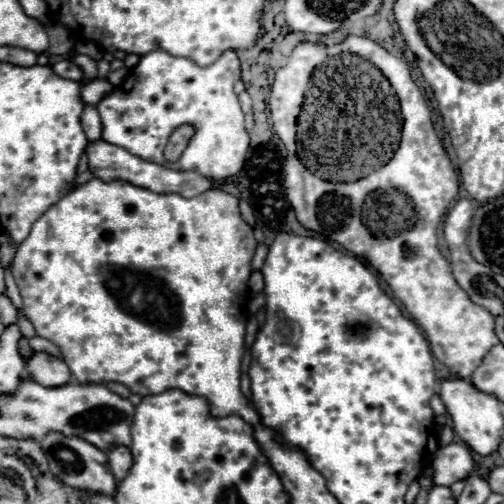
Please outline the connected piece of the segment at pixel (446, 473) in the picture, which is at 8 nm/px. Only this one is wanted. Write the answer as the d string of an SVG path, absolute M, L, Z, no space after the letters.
M448 444L440 448L432 458L434 468L434 484L450 486L458 480L468 478L470 470L474 466L474 458L468 446L464 444Z

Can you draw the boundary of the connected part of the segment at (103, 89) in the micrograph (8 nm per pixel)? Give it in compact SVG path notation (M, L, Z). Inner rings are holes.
M94 78L90 82L82 82L80 96L82 96L84 104L98 104L110 90L112 90L112 84L108 80Z

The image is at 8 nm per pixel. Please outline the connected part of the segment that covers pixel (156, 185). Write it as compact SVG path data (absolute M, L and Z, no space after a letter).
M96 140L96 142L90 142L86 146L86 156L88 156L88 166L90 166L90 172L104 180L104 182L112 182L112 180L122 180L122 182L128 182L128 184L136 184L140 188L148 188L152 192L160 192L160 194L180 194L184 198L192 198L192 196L198 196L200 192L206 192L212 188L212 182L204 176L200 176L198 172L178 172L178 170L170 170L166 166L160 166L160 164L154 164L154 162L146 162L142 158L136 158L132 156L130 152L118 148L118 146L112 146L108 142L102 142L102 140Z

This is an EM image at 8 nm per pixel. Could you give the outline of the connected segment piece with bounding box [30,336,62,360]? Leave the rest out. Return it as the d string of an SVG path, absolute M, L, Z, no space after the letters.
M40 336L30 338L30 346L32 346L32 350L34 350L34 352L48 352L50 356L56 356L56 358L60 358L60 360L62 360L60 350L58 350L58 348L56 348L52 342L48 342L48 340L40 338Z

